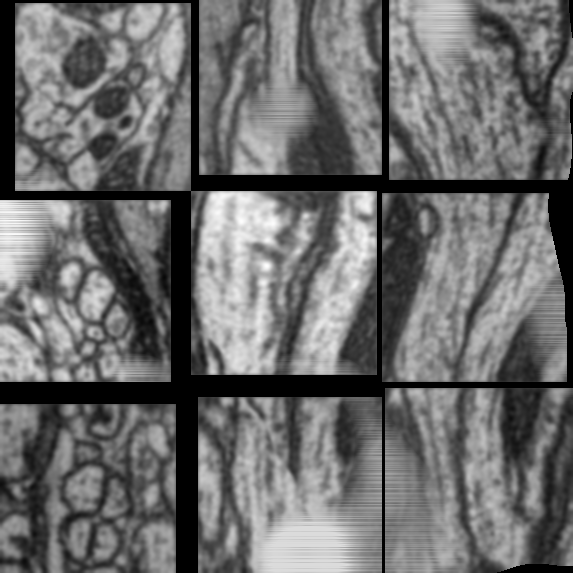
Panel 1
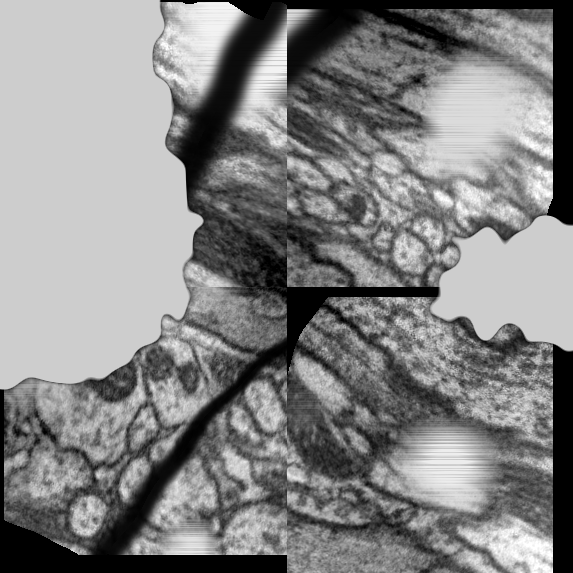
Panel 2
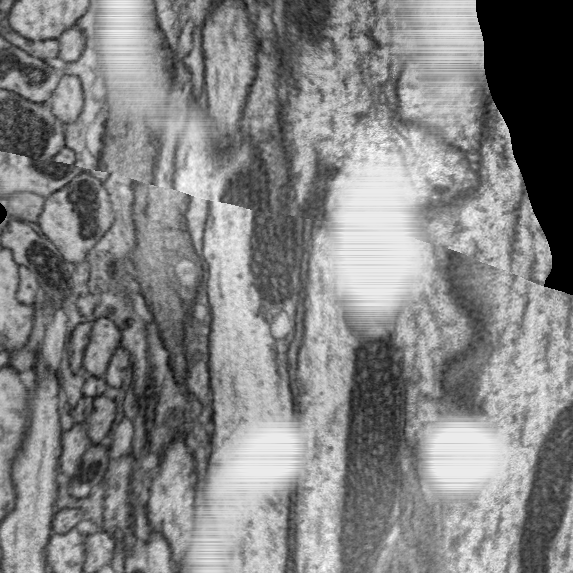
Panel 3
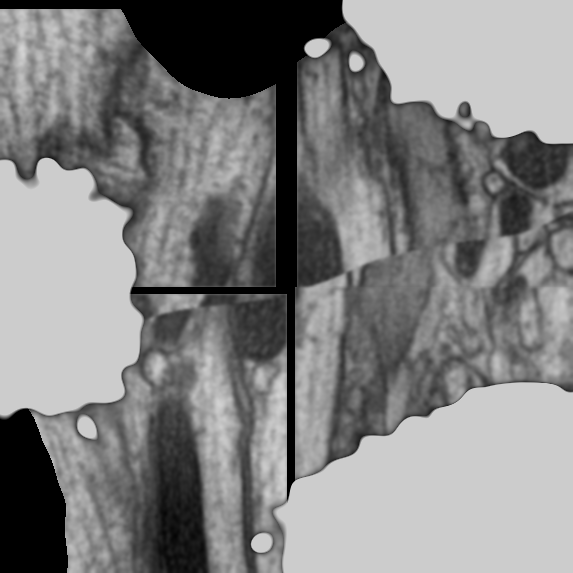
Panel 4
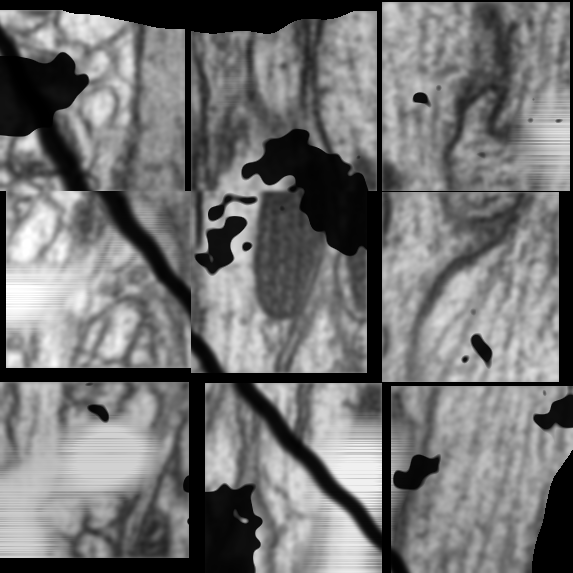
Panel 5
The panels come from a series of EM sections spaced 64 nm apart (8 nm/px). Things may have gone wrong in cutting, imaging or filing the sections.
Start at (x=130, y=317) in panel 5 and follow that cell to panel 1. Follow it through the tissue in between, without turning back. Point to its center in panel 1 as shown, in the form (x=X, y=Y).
(x=100, y=289)

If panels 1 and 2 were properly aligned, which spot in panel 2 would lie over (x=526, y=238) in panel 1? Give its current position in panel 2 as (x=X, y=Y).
(x=184, y=71)

